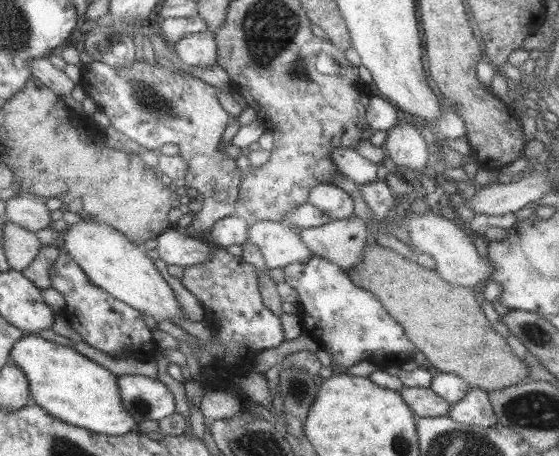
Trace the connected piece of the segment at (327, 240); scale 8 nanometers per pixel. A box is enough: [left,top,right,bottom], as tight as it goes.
[287,214,368,270]

